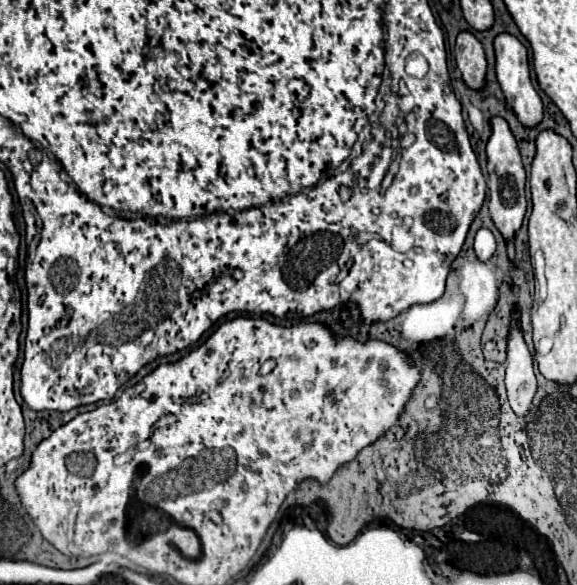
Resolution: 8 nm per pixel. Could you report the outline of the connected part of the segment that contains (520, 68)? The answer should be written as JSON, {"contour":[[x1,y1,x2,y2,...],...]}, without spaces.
{"contour":[[500,33,494,37,494,53,496,53,496,77,498,83,504,91,506,103,512,105,512,109,516,111,518,119,524,125,538,125,542,121,542,101,532,85,530,79,530,67,528,67,528,51,526,47,510,33]]}

